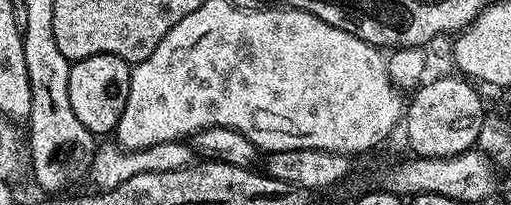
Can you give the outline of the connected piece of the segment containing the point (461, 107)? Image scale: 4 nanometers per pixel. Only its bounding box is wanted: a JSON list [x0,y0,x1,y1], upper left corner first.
[406,77,485,158]

